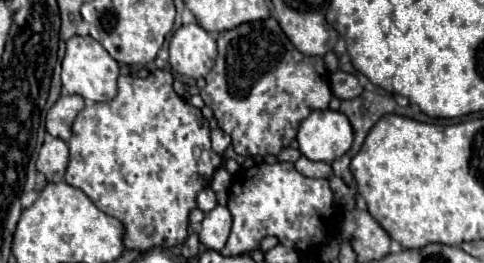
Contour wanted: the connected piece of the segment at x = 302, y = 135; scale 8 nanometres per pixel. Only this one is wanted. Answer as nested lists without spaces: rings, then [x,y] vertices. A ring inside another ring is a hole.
[[[314,110],[300,122],[298,146],[308,160],[334,162],[352,146],[352,126],[342,112]]]

